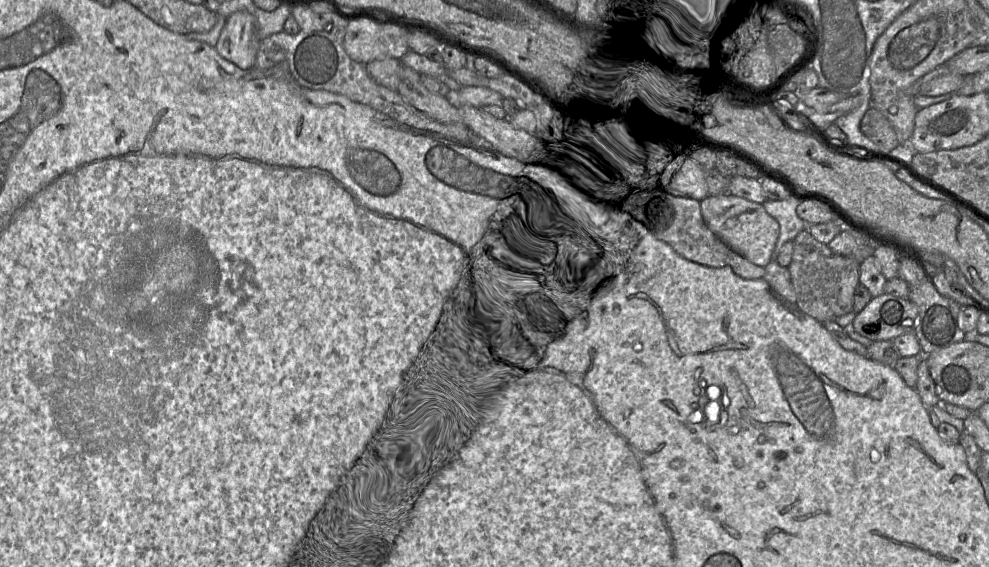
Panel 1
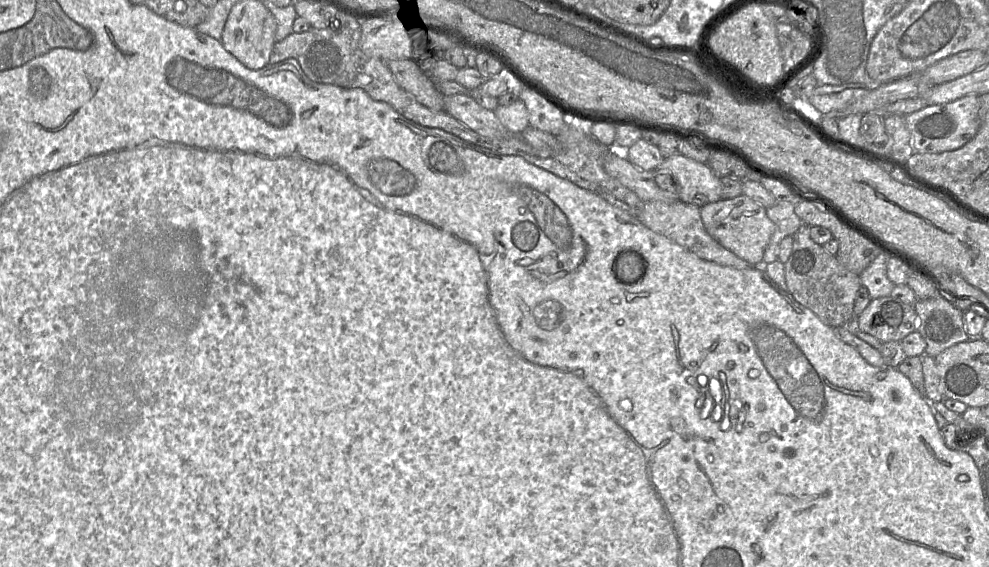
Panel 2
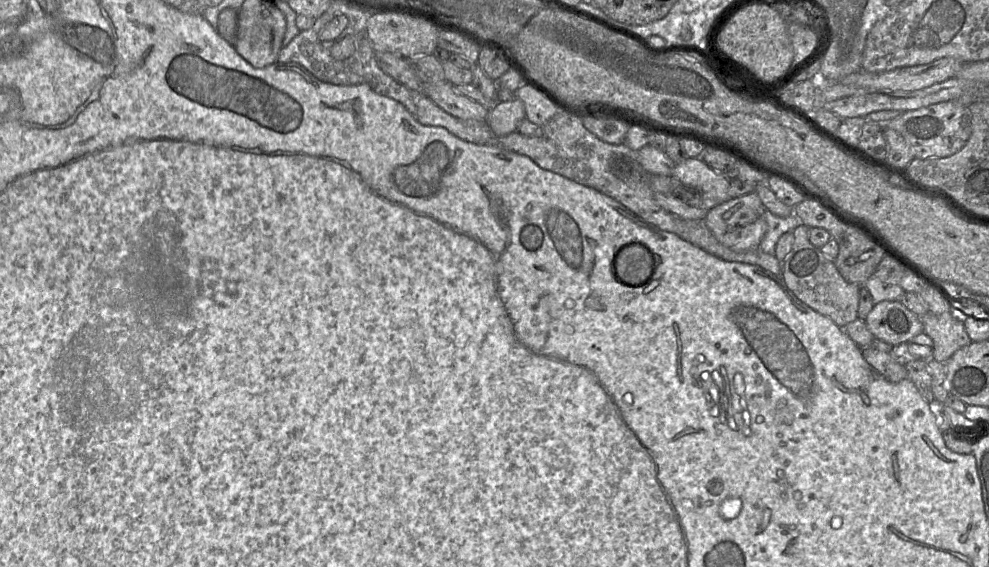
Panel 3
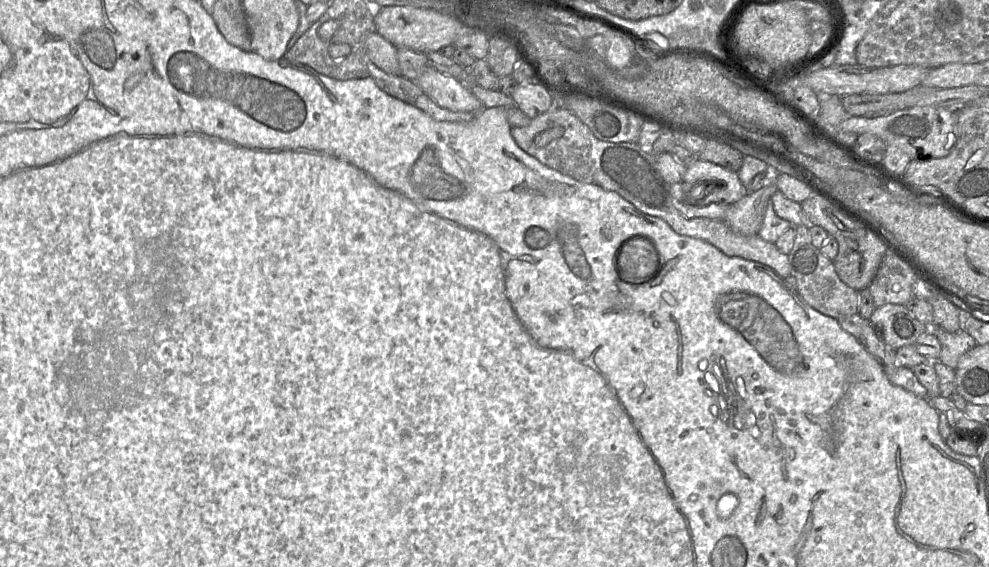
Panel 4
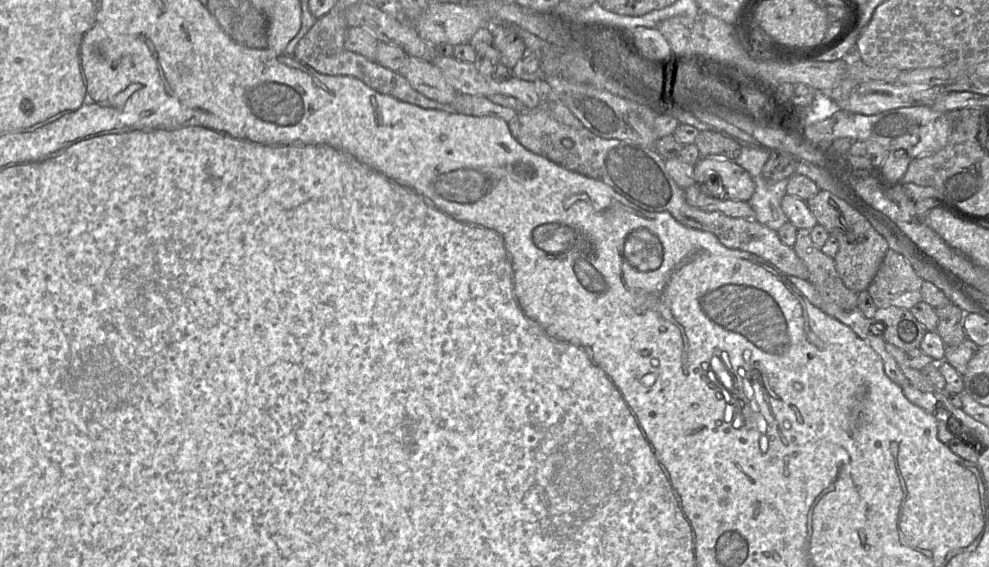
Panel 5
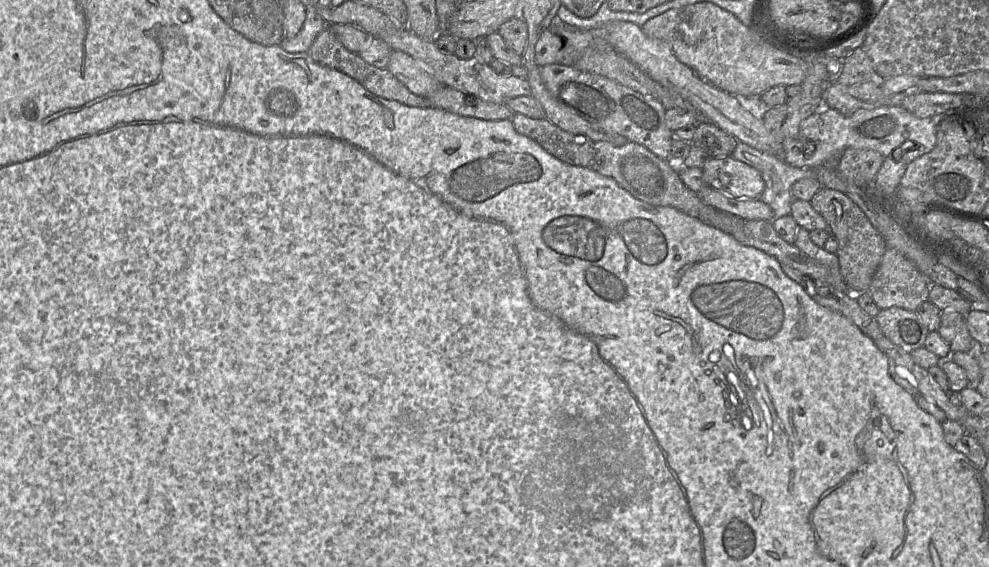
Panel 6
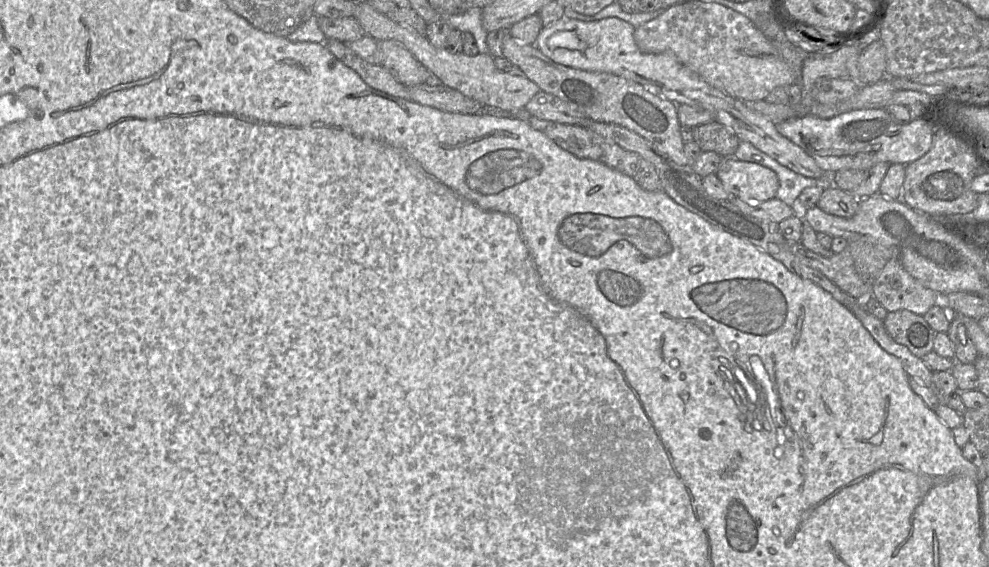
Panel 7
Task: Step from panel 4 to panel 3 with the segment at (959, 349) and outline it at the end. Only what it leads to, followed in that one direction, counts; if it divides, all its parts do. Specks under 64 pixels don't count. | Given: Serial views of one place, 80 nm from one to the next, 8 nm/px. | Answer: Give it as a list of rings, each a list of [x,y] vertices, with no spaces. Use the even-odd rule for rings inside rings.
[[[953,311],[942,315],[931,312],[921,317],[923,332],[933,340],[932,357],[945,363],[957,350],[969,345],[972,340],[966,332],[960,315]]]

